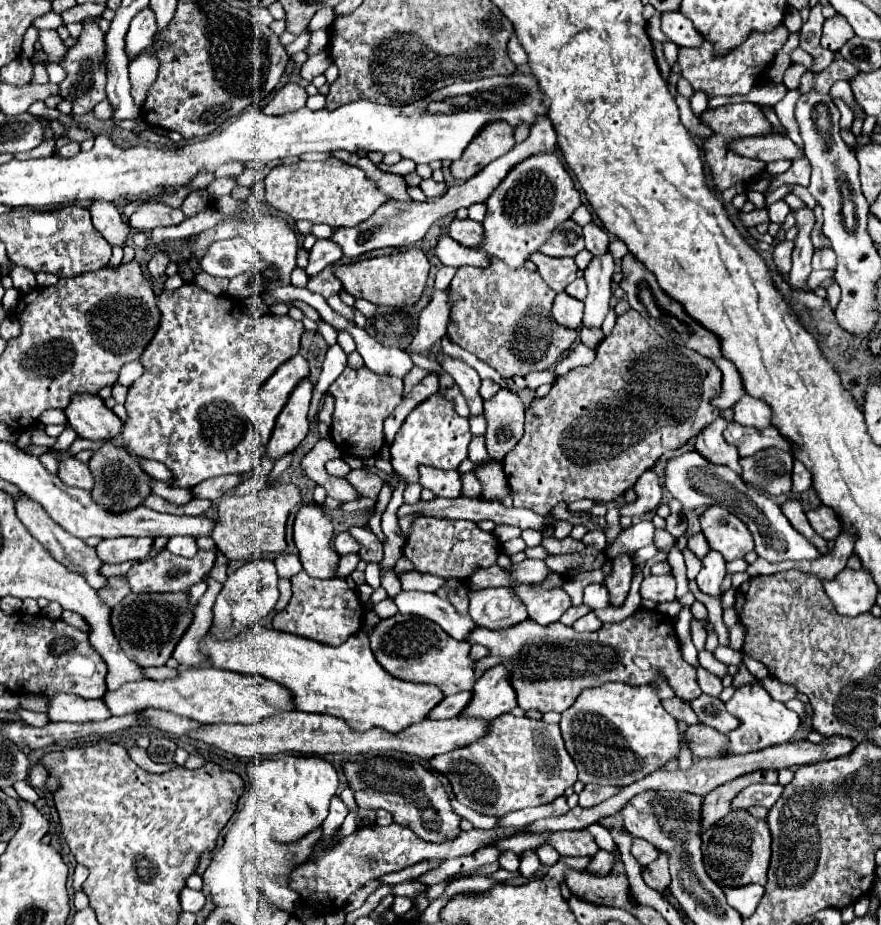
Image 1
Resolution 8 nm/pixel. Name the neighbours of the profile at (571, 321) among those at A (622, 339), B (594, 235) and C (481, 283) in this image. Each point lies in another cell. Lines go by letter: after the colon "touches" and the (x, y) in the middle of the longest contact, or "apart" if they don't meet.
A: apart
B: apart
C: touches (555, 320)

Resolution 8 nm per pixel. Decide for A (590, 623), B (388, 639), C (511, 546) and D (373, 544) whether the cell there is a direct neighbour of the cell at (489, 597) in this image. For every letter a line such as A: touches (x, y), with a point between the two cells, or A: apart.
A: apart
B: apart
C: apart
D: apart

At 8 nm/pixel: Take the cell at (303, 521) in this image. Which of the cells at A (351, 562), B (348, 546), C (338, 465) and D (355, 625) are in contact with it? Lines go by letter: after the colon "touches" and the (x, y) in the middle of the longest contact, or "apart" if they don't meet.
A: touches (335, 566)
B: touches (334, 547)
C: apart
D: touches (316, 578)

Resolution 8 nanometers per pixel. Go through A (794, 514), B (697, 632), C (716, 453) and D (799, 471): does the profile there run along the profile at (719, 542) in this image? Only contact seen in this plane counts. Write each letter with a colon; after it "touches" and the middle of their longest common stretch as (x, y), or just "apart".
A: apart
B: apart
C: apart
D: apart

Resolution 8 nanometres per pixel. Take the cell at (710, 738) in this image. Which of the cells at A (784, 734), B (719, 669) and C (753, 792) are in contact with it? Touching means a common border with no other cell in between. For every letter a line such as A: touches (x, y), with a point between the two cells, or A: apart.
A: touches (727, 744)
B: apart
C: apart

